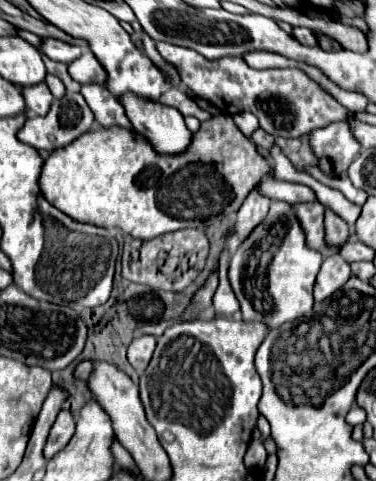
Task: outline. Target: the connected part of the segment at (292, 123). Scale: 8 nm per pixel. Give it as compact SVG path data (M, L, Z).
M167 42L155 44L161 58L175 66L181 82L197 96L209 100L223 114L253 112L265 132L283 138L299 138L315 128L323 128L331 122L347 120L353 116L351 110L341 106L331 94L327 94L315 80L309 80L299 68L285 70L253 70L243 58L227 56L219 60L207 60L199 52L189 48L173 46Z

